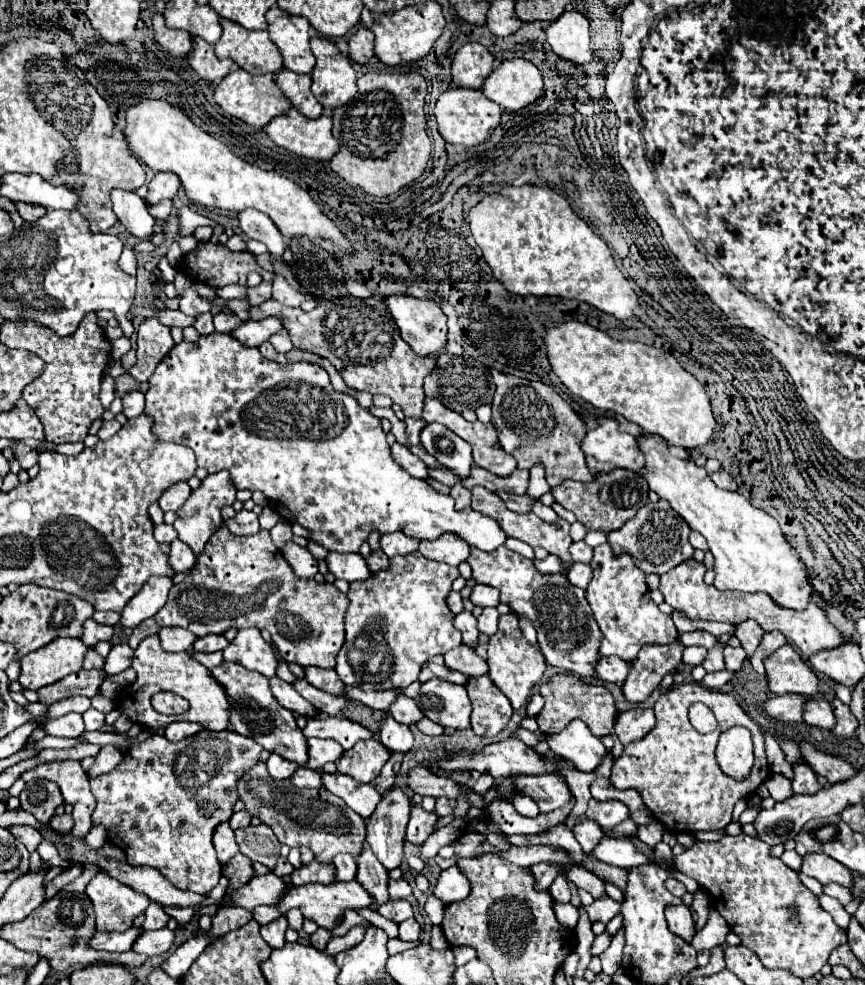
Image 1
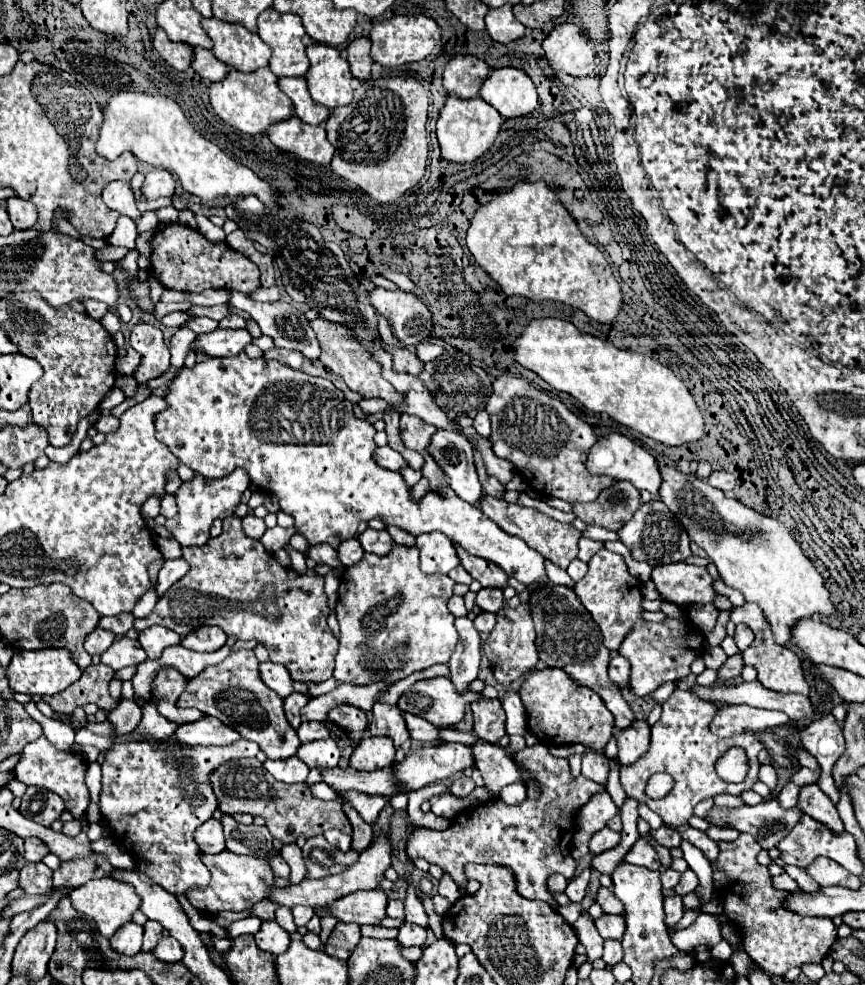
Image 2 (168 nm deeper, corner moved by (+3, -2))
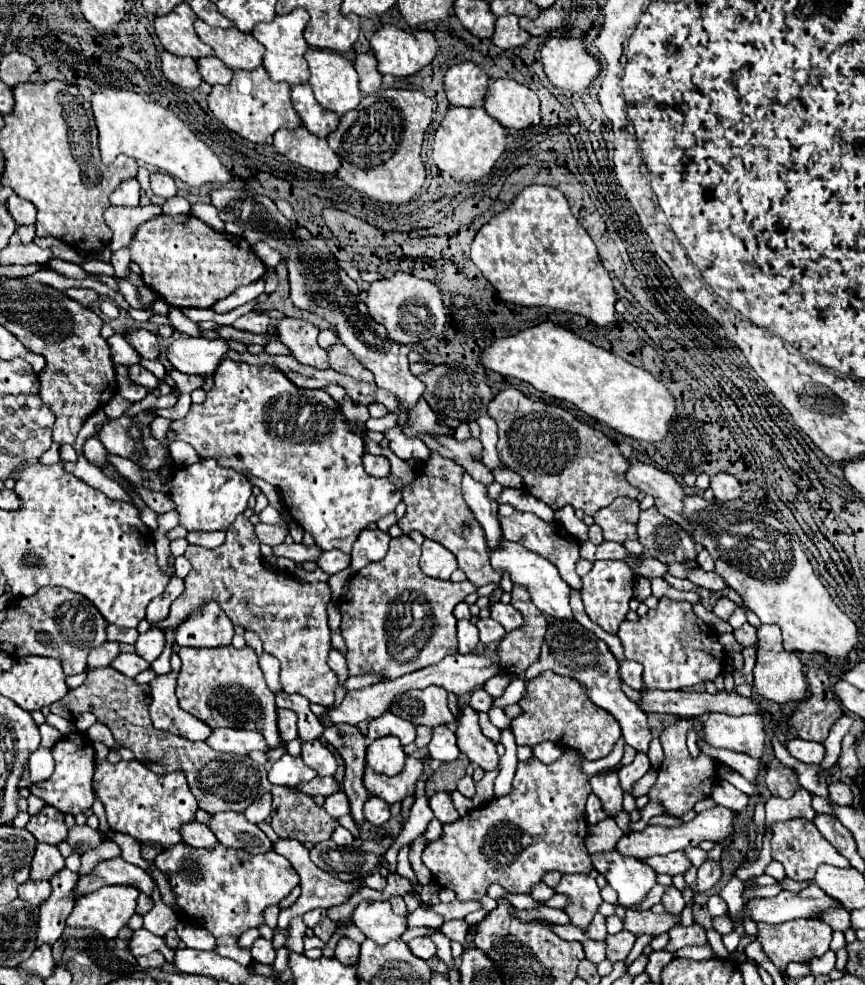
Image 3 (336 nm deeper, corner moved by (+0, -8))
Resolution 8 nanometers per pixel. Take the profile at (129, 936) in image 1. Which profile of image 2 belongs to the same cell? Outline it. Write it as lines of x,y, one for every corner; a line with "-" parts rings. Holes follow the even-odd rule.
127,923
117,929
117,933
109,939
111,947
121,953
121,955
135,955
141,949
141,939
143,939
143,927
137,923

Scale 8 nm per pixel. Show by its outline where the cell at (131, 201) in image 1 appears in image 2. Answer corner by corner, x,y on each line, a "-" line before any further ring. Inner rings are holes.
113,181
103,189
103,201
109,209
115,209
121,215
127,215
131,219
139,219
141,213
135,205
135,197
133,191
129,187
129,183
125,181

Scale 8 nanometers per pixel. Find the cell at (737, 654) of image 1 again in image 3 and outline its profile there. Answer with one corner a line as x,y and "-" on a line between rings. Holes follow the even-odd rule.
762,625
758,629
758,653
756,653
756,667
754,667
754,687
756,693
764,699
774,703
788,703
788,701
802,701
806,695
806,679
804,667
796,653
788,653
782,647
782,635
776,625

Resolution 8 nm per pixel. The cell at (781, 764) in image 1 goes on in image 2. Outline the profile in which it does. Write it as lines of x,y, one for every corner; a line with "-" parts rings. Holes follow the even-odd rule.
787,783
779,794
777,799
781,801
781,807
795,807
797,805
797,795
799,795
799,787
793,783

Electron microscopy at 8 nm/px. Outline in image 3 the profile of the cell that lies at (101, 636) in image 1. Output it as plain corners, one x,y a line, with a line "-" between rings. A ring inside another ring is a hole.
106,641
104,645
90,651
88,667
108,667
112,663
112,659
118,657
118,653
120,653
120,645

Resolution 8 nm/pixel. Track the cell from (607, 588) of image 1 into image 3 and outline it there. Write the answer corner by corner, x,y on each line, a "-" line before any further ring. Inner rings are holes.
594,561
592,571
582,579
582,601
588,617
608,633
618,633
618,625
628,613
628,603
634,597
634,573
622,561

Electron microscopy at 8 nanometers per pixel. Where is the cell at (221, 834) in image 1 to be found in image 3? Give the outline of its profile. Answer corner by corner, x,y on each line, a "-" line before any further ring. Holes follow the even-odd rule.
196,821
182,825
182,841
198,849
212,849
218,843
214,833
206,825

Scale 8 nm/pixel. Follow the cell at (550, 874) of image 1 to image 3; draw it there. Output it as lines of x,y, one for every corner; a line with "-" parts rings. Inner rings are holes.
566,749
558,761
544,765
538,759
518,761
514,775
514,793
494,797
488,805
480,809
472,809
472,813
460,817
454,823
442,825
442,837
430,841
422,853
424,865
430,869
434,881
440,887
452,889
460,901
482,899
486,895
488,885
498,883
512,893
530,893
532,885
536,885
544,873
560,871
560,873
590,873
592,863
590,855
584,847
584,837
588,833
584,819
586,797
592,791
590,777
582,773
582,753
574,749

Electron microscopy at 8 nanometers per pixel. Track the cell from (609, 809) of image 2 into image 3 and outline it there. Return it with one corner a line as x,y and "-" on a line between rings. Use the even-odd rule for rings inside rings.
590,793
588,801
586,801
586,821
588,821
588,825
594,825
594,823
598,823
602,819
606,819
606,813
604,813
604,809
600,805
600,799
594,793

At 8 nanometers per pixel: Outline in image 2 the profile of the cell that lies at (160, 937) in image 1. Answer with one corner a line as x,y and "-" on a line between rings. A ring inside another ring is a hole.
163,937
159,941
159,945
151,951
159,961
165,963
177,963
183,957
183,947
179,945
179,941
175,941
173,937

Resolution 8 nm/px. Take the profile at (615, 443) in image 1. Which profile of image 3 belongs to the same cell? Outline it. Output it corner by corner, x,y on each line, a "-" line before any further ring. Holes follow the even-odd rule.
638,461
638,463
630,463
626,479
630,485
638,487
642,493
652,495
656,499
656,509
662,515
680,523
688,533
694,531
694,527
688,523
688,519
682,517
684,489
676,483
676,479
670,473
664,473
664,471
656,469
654,465

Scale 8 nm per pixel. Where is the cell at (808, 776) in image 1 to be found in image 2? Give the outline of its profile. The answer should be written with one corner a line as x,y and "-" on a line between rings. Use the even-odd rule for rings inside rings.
815,783
801,787
797,805
813,819
825,823
831,831
835,831
835,833
843,831
843,821
837,813
837,807
831,803
831,799

